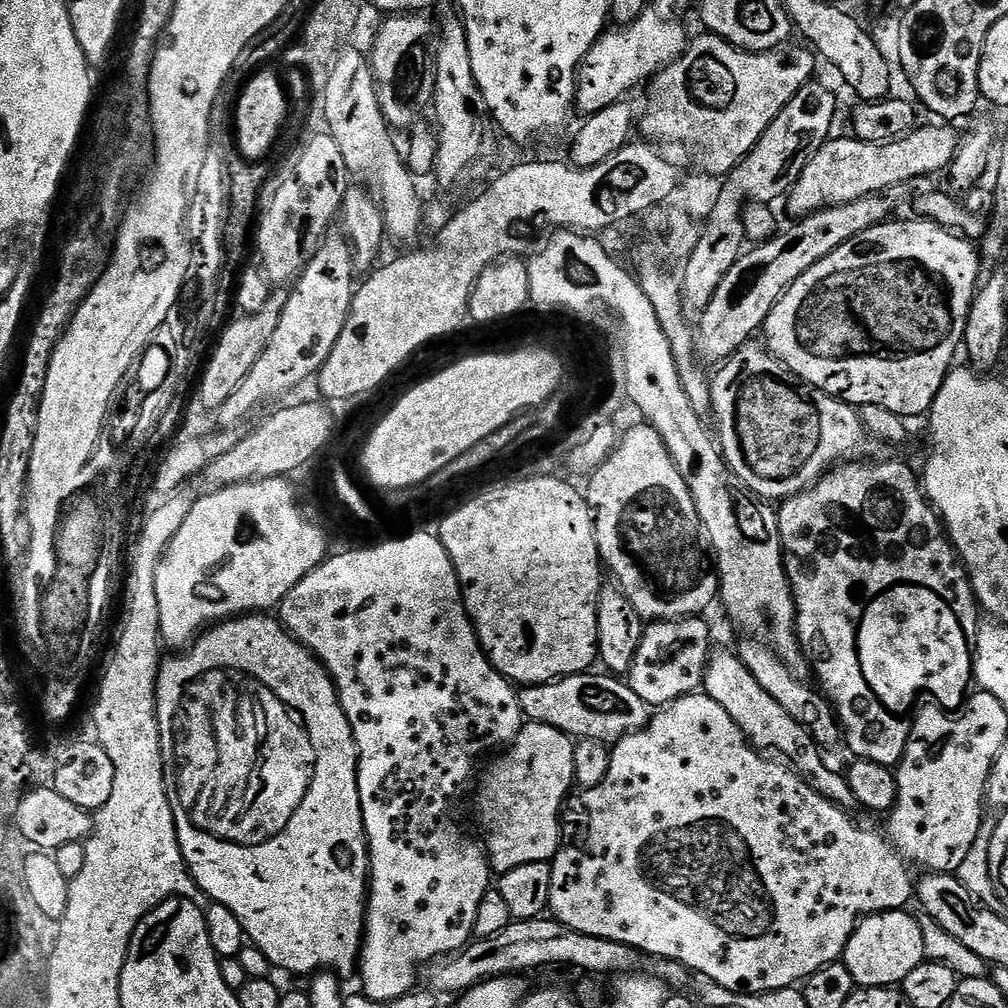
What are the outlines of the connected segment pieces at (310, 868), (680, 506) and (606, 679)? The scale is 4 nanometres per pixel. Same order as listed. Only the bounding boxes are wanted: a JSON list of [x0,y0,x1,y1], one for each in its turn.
[[156,614,370,978],[586,422,720,622],[518,674,650,742]]

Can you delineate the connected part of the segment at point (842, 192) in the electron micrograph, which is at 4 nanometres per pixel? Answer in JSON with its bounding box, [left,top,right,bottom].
[786,124,958,217]

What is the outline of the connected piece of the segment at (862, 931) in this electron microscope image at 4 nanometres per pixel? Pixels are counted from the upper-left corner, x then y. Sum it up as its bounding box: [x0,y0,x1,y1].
[842,910,925,988]

